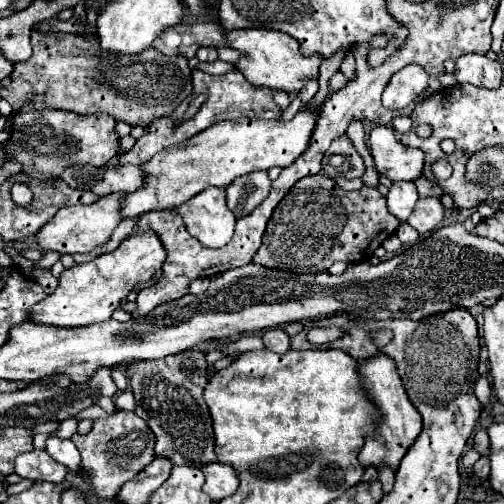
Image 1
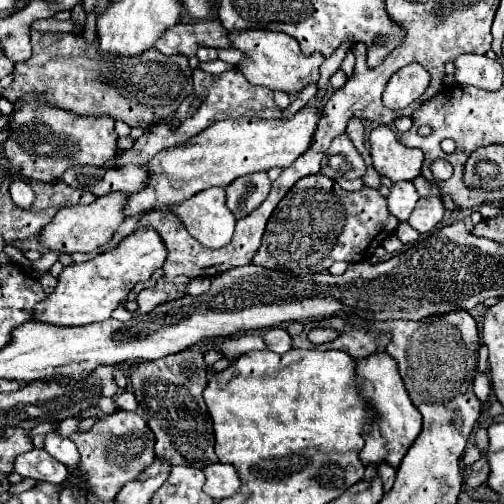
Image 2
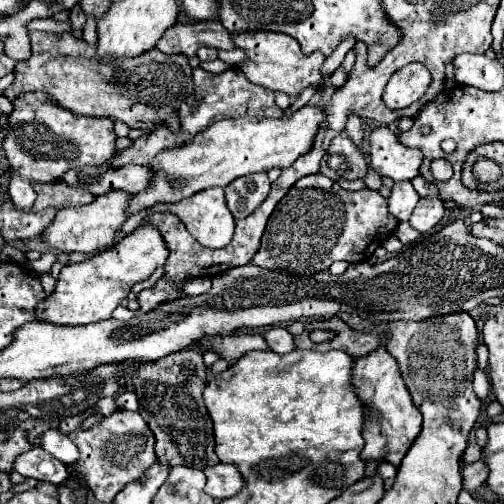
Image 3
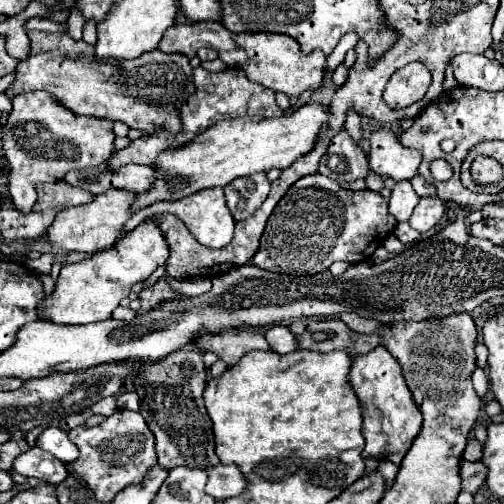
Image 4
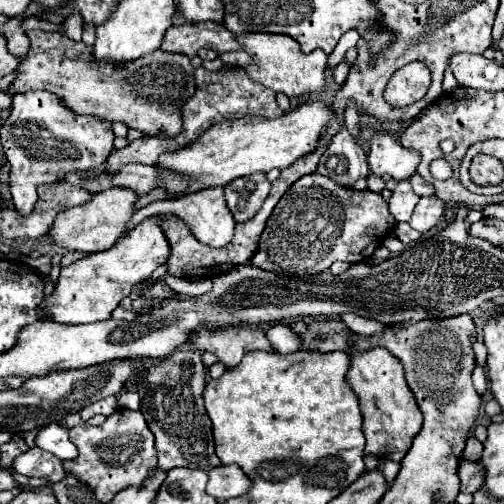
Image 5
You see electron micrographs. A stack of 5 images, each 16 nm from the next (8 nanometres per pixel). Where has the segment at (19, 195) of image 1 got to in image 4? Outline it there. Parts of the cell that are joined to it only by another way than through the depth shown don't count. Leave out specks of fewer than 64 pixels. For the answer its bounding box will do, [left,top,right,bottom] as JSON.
[2,92,114,212]

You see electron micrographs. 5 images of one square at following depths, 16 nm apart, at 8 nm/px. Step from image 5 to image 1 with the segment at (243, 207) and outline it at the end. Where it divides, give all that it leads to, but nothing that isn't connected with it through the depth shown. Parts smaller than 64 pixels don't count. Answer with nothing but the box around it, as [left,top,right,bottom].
[226,172,270,218]

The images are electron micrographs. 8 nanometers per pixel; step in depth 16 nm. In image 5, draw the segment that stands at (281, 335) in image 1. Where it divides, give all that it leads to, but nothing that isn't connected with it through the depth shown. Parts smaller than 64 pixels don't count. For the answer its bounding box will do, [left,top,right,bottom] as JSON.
[266,322,300,354]

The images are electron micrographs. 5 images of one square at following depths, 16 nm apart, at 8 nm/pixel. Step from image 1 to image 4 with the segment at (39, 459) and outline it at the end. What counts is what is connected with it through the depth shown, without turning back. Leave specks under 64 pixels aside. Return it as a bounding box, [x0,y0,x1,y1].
[14,446,66,484]

